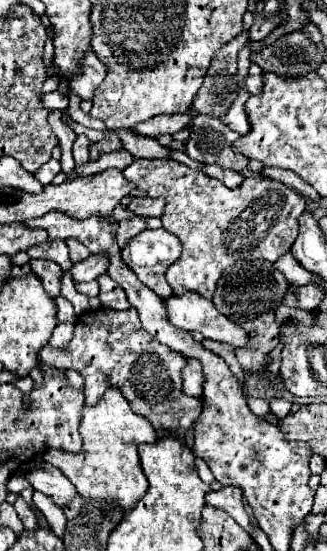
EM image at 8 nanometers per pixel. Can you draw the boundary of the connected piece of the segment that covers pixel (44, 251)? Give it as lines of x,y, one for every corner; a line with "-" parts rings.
46,239
40,245
34,245
26,251
32,259
48,259
62,267
62,271
68,271
72,267
72,261
68,257
68,247
60,239

